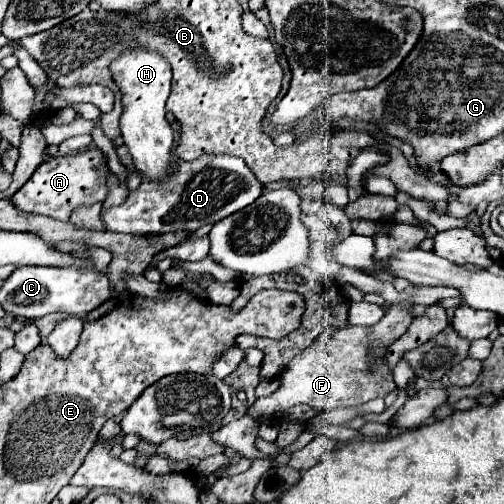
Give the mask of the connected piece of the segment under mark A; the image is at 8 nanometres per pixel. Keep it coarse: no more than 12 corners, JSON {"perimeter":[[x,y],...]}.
{"perimeter":[[98,147],[50,157],[12,195],[34,215],[68,221],[104,203]]}

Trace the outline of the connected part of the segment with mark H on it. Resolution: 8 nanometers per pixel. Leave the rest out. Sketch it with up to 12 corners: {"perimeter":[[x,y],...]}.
{"perimeter":[[154,51],[112,63],[120,131],[148,181],[172,173],[172,71]]}

